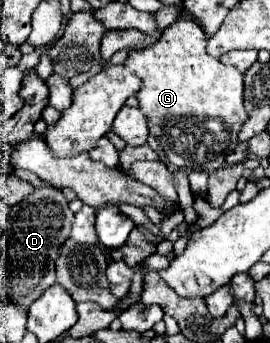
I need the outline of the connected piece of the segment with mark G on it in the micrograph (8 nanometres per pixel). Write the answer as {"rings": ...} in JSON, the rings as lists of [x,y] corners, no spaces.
{"rings":[[[177,20],[153,46],[131,50],[123,66],[141,80],[135,97],[147,116],[149,132],[157,136],[169,164],[209,174],[221,168],[225,156],[235,148],[237,134],[247,122],[247,112],[241,96],[243,74],[209,56],[205,46],[207,34],[193,20]]]}

